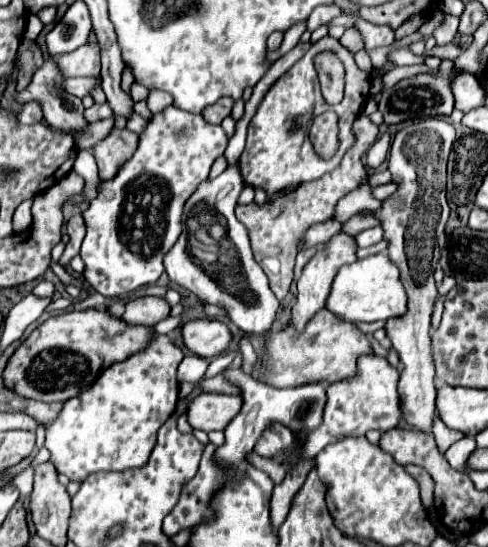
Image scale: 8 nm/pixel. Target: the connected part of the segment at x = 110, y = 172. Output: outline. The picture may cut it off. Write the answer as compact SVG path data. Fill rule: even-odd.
M113 127L111 133L93 145L93 155L99 165L99 177L101 179L113 179L115 171L119 169L119 163L123 159L129 159L137 147L139 135L129 129Z

